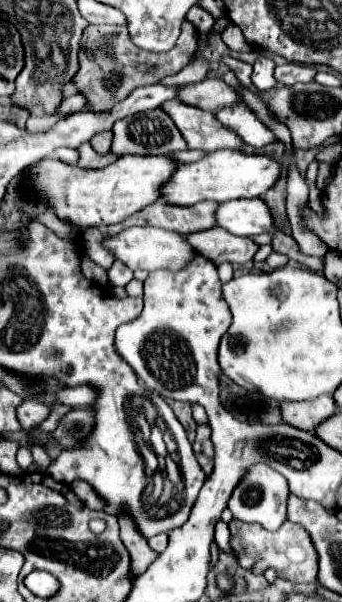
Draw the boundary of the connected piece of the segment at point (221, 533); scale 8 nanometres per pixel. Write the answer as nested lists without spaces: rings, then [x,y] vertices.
[[[219,521],[219,523],[217,523],[217,527],[215,527],[215,541],[217,541],[217,545],[219,545],[219,549],[221,549],[221,551],[225,551],[227,555],[235,557],[235,555],[233,555],[233,551],[231,551],[229,539],[231,539],[231,533],[229,533],[229,527],[227,527],[227,523]]]

